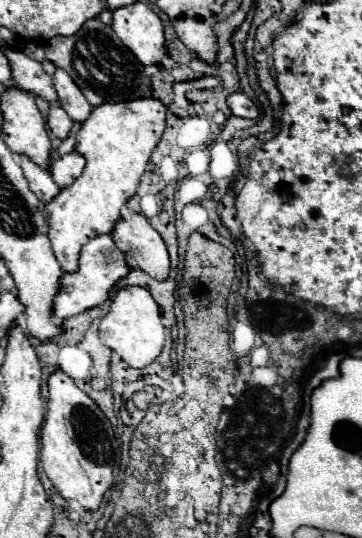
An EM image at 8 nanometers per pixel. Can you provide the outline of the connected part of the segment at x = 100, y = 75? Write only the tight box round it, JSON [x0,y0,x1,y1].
[45,19,153,107]

